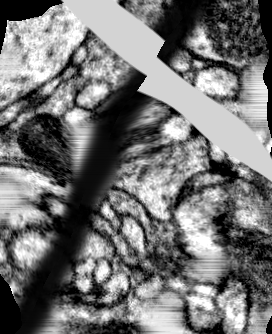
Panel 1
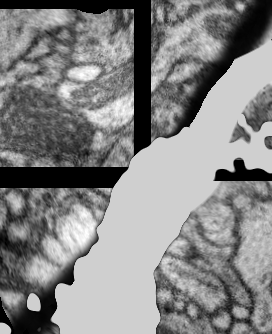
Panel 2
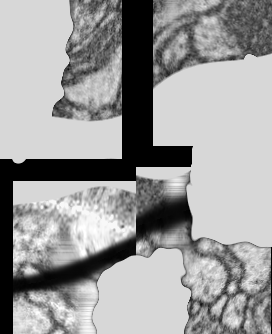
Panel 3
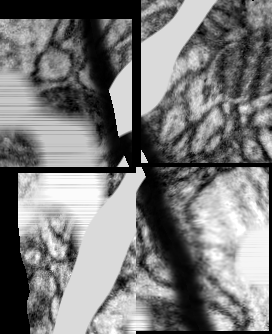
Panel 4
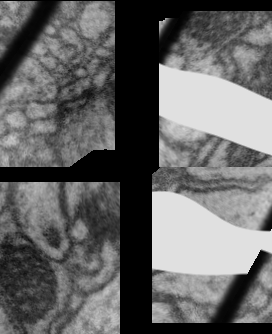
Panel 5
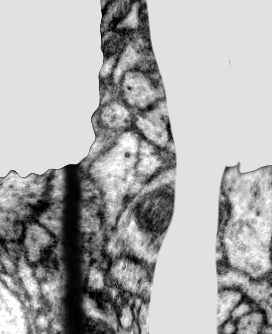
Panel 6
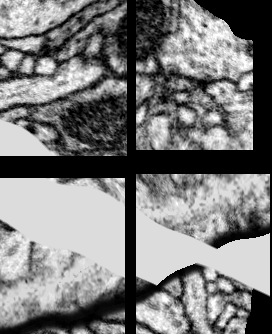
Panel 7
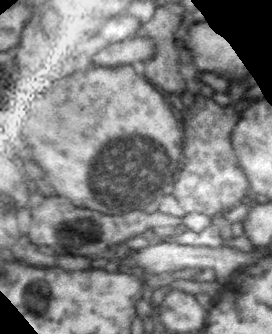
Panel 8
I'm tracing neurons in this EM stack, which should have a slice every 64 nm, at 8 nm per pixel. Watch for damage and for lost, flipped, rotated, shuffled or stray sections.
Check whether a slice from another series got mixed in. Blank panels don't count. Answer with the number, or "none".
8

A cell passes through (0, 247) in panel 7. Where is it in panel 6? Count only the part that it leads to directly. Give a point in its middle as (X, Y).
(137, 54)

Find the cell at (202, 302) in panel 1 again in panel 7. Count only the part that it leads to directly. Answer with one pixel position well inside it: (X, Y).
(236, 329)

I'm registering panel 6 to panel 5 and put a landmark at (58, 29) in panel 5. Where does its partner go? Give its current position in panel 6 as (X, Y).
(86, 183)

